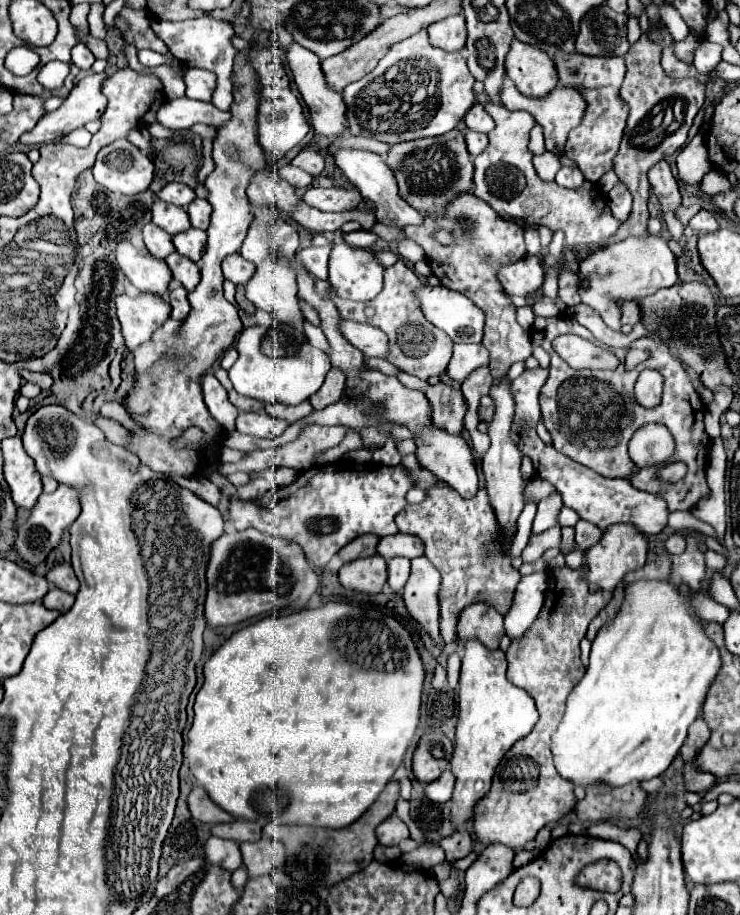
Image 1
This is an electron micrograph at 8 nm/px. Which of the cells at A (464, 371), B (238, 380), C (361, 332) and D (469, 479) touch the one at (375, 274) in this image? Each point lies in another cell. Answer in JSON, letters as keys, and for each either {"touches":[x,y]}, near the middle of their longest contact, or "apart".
{"A":"apart","B":"apart","C":"apart","D":{"touches":[330,285]}}

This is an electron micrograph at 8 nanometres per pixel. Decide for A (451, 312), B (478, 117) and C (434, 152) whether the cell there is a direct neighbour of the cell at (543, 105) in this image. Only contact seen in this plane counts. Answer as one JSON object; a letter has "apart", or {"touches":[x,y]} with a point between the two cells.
{"A":"apart","B":"apart","C":"apart"}

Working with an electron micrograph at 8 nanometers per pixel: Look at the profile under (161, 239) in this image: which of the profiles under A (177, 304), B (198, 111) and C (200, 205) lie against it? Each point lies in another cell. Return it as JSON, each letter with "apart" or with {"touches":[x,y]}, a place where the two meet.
{"A":"apart","B":"apart","C":"apart"}

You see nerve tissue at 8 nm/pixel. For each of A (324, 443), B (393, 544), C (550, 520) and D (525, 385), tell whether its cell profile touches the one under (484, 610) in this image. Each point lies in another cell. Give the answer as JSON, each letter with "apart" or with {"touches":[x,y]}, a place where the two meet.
{"A":"apart","B":"apart","C":"apart","D":"apart"}

